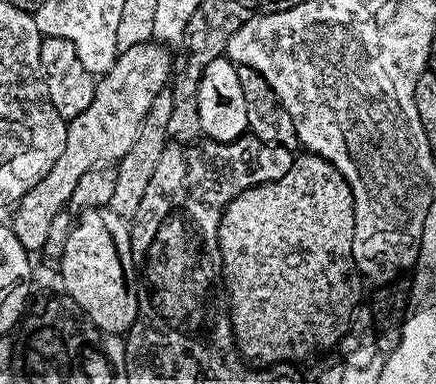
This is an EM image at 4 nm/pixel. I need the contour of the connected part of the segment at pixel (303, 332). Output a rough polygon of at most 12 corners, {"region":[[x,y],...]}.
{"region":[[318,154],[218,224],[253,364],[332,351],[362,301],[353,193]]}

